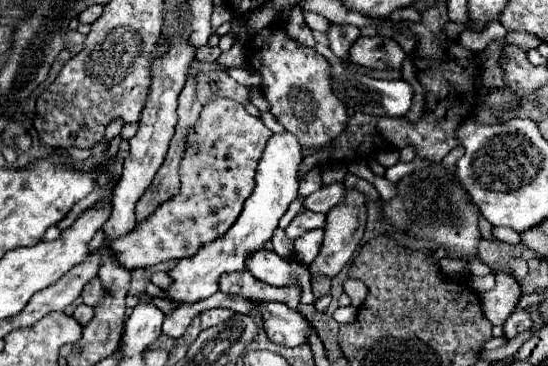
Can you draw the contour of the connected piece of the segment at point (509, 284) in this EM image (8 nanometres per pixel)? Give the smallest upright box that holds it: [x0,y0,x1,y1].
[479,273,521,325]

